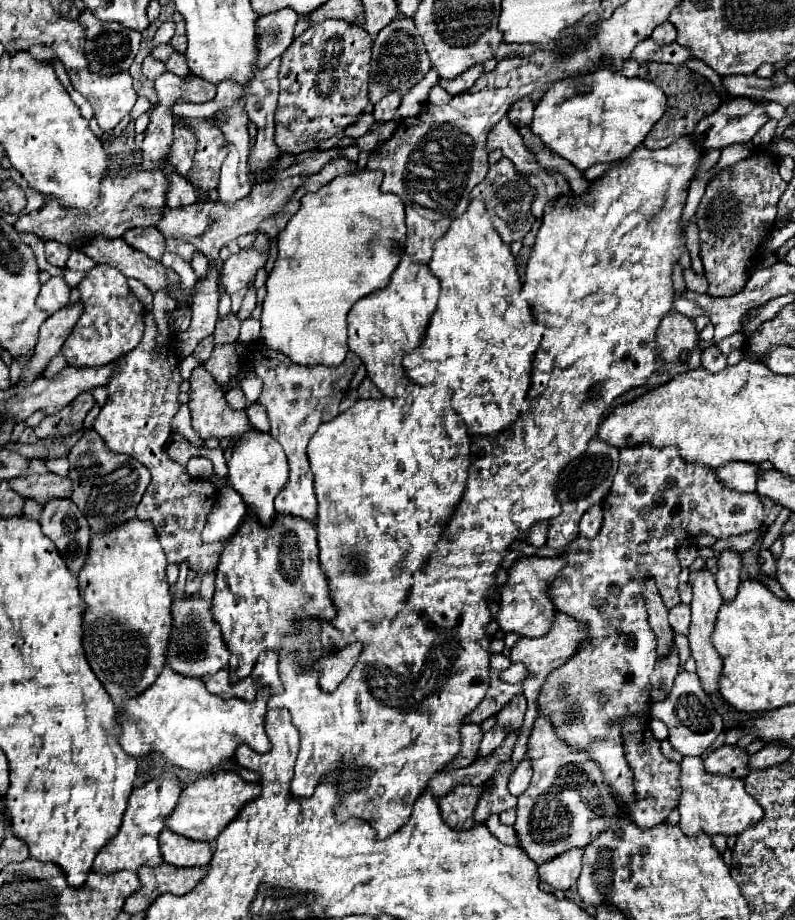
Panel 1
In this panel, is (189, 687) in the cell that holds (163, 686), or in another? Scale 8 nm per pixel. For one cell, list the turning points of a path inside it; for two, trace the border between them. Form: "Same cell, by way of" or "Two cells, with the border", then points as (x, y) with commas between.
Same cell, by way of (176, 689)

